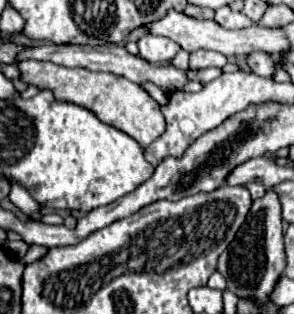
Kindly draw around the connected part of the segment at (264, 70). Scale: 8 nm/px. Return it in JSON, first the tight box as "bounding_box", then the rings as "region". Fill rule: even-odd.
{"bounding_box":[246,53,274,77],"region":[[[250,53],[246,57],[246,61],[248,61],[248,67],[252,69],[252,73],[256,73],[260,77],[270,77],[274,73],[274,63],[268,53]]]}

